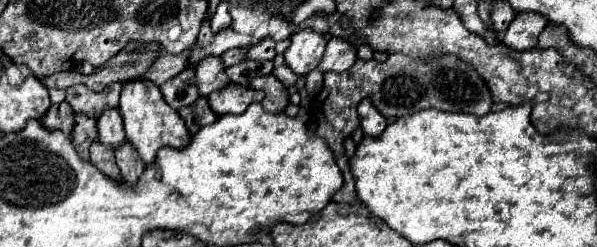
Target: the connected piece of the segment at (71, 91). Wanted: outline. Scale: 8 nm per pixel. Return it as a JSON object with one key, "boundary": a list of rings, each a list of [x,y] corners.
{"boundary":[[[118,82],[100,94],[88,90],[86,86],[76,84],[66,90],[66,100],[74,112],[86,112],[90,118],[98,118],[106,106],[112,106],[112,108],[118,106],[120,90],[122,90],[122,84]]]}

